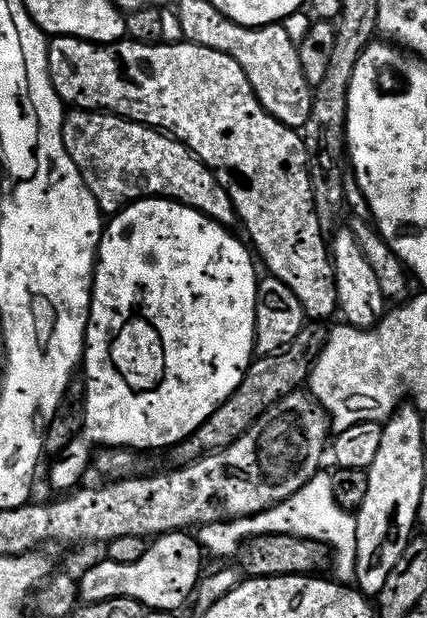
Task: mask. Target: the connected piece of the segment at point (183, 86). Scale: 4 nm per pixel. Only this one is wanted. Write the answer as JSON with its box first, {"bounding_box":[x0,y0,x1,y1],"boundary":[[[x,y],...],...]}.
{"bounding_box":[49,37,338,321],"boundary":[[[53,37],[49,39],[49,72],[55,93],[59,93],[62,103],[70,108],[118,115],[120,119],[154,127],[194,151],[213,170],[219,185],[227,189],[256,258],[263,267],[265,262],[269,270],[266,272],[272,278],[283,281],[283,285],[299,297],[306,320],[329,321],[332,315],[338,314],[337,274],[326,232],[319,225],[319,213],[315,209],[309,158],[302,132],[275,121],[275,117],[261,107],[255,89],[251,89],[251,81],[247,81],[247,73],[239,69],[239,61],[222,51],[184,41],[103,44],[89,43],[86,39]]]}

